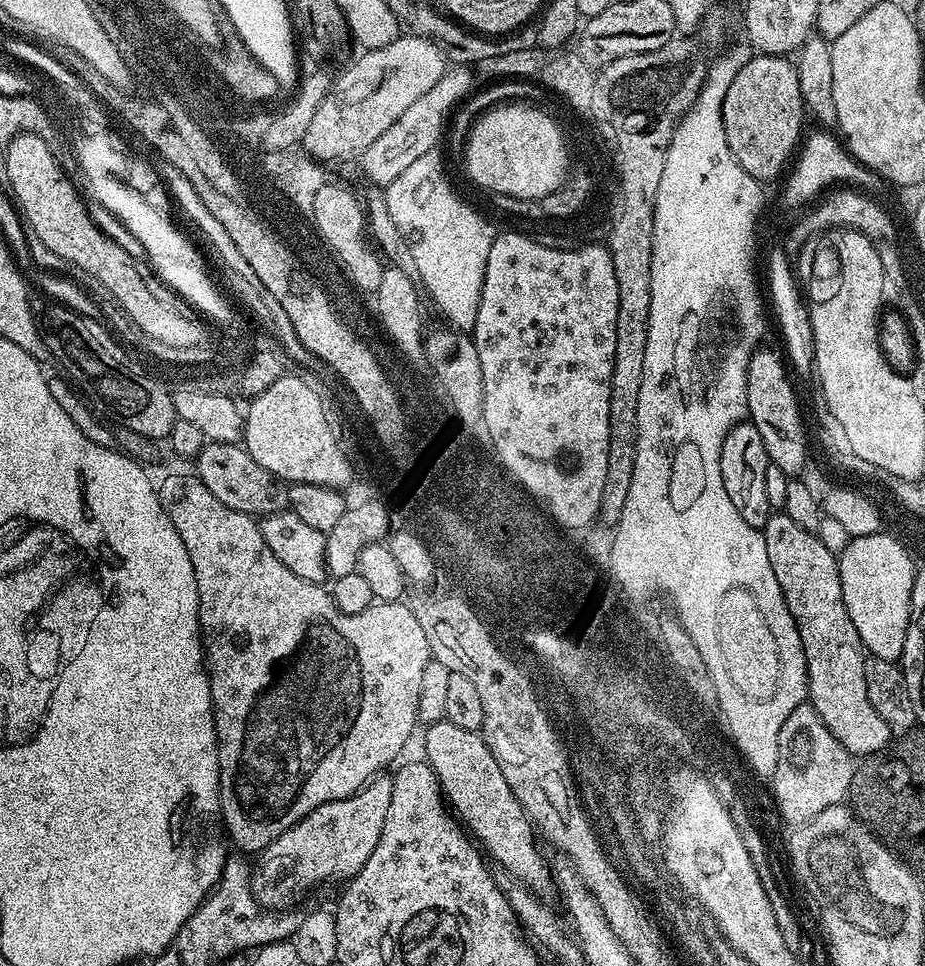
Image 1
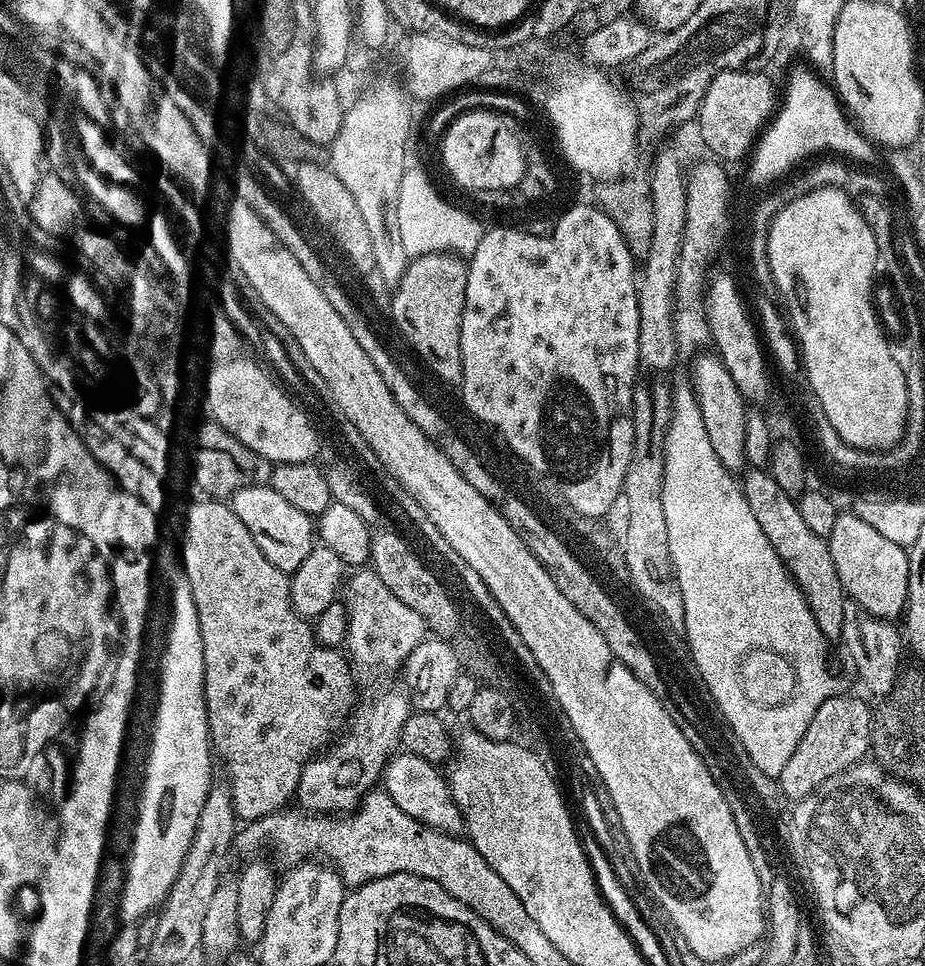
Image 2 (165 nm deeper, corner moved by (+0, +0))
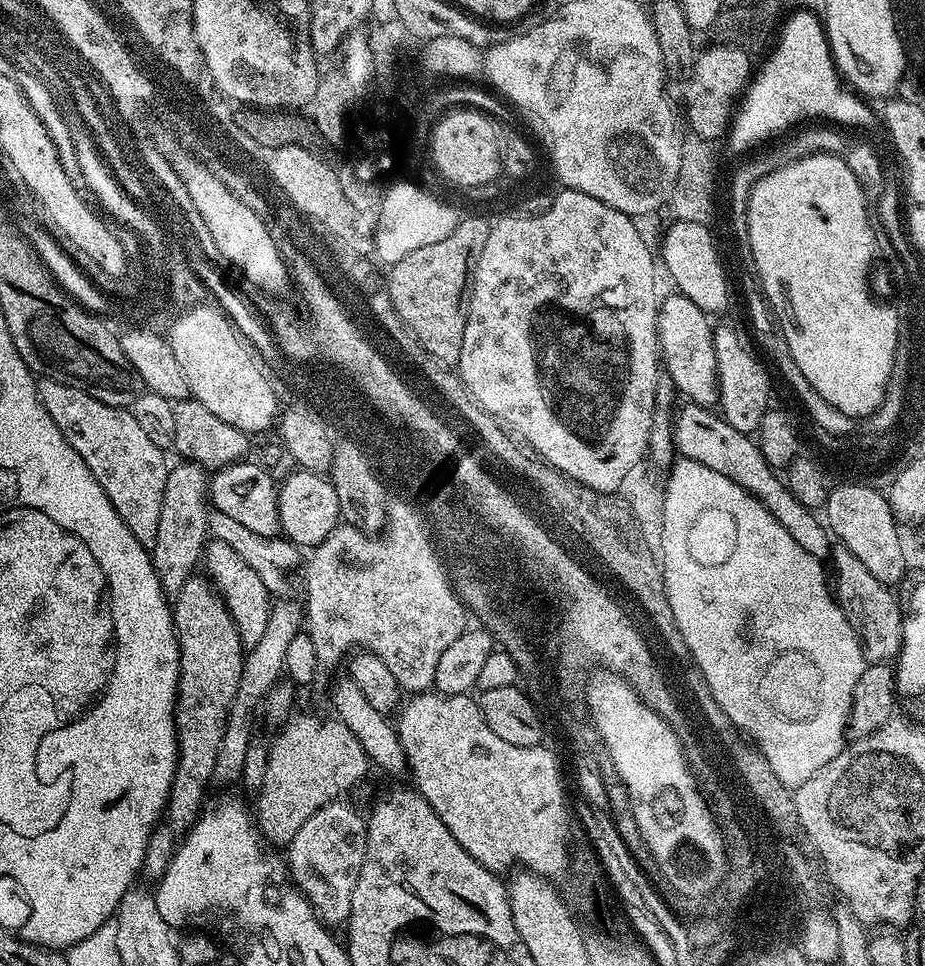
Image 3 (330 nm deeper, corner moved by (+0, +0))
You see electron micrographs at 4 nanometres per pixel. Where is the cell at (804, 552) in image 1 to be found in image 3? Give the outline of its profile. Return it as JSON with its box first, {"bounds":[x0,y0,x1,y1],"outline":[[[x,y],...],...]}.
{"bounds":[672,402,830,558],"outline":[[[688,402],[683,405],[685,408],[675,413],[672,421],[673,426],[673,442],[675,451],[679,453],[685,460],[696,460],[702,466],[710,466],[710,470],[718,470],[718,474],[722,474],[726,478],[730,478],[740,488],[745,488],[758,502],[762,502],[762,506],[766,506],[766,510],[770,510],[770,514],[774,514],[774,518],[778,522],[782,522],[782,526],[786,526],[786,530],[790,530],[790,538],[794,538],[794,542],[798,542],[798,546],[802,546],[802,550],[806,550],[806,554],[817,558],[824,558],[830,552],[830,532],[822,523],[815,511],[806,506],[802,506],[802,502],[798,502],[798,498],[794,498],[794,494],[788,488],[787,483],[778,477],[777,469],[769,468],[766,458],[762,458],[762,450],[760,445],[749,433],[742,430],[734,430],[734,426],[730,426],[730,422],[726,422],[724,417],[713,411],[712,408],[703,408],[697,404]]]}

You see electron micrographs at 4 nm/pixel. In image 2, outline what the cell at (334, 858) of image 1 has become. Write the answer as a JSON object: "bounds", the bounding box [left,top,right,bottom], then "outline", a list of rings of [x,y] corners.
{"bounds":[295,567,426,814],"outline":[[[371,567],[353,572],[342,584],[342,603],[348,615],[346,652],[357,681],[368,687],[368,697],[357,703],[348,733],[304,765],[295,799],[301,809],[317,814],[347,814],[381,783],[384,767],[401,747],[400,731],[414,708],[407,687],[395,680],[396,671],[405,667],[414,646],[426,638],[422,614],[394,598]]]}

